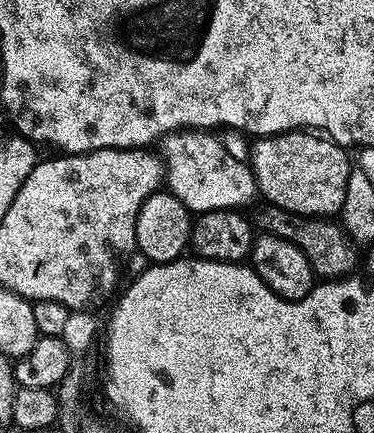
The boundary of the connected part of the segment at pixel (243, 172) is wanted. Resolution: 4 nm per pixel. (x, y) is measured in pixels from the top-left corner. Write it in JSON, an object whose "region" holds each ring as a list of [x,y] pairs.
{"region":[[[183,128],[161,139],[160,161],[164,167],[164,186],[186,205],[195,215],[207,214],[210,210],[244,208],[256,198],[254,173],[246,162],[235,160],[224,148],[221,137],[202,128]]]}

